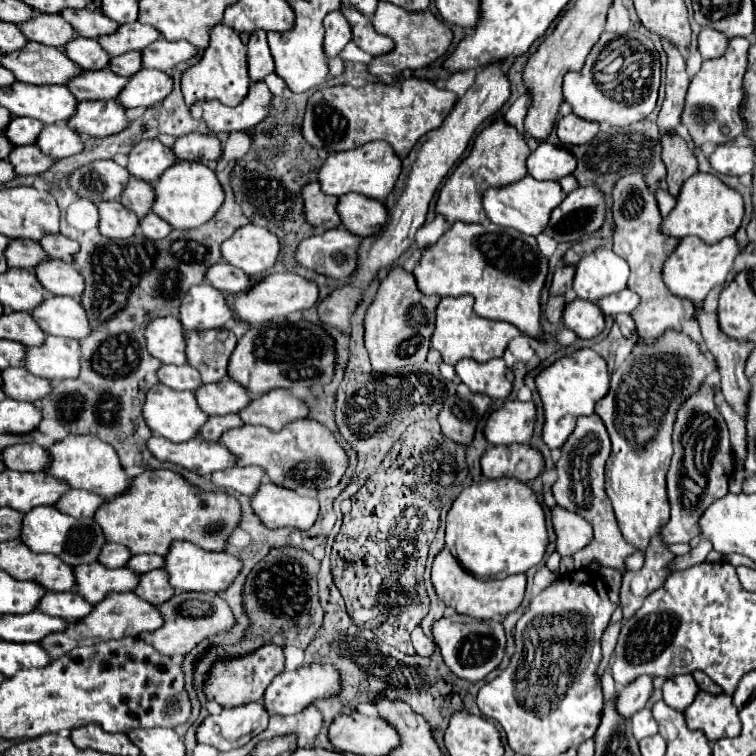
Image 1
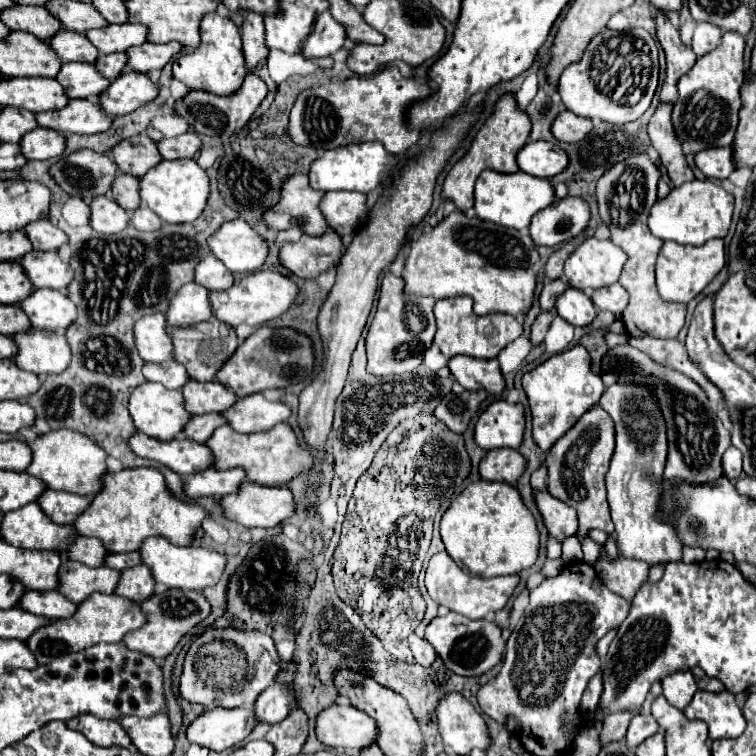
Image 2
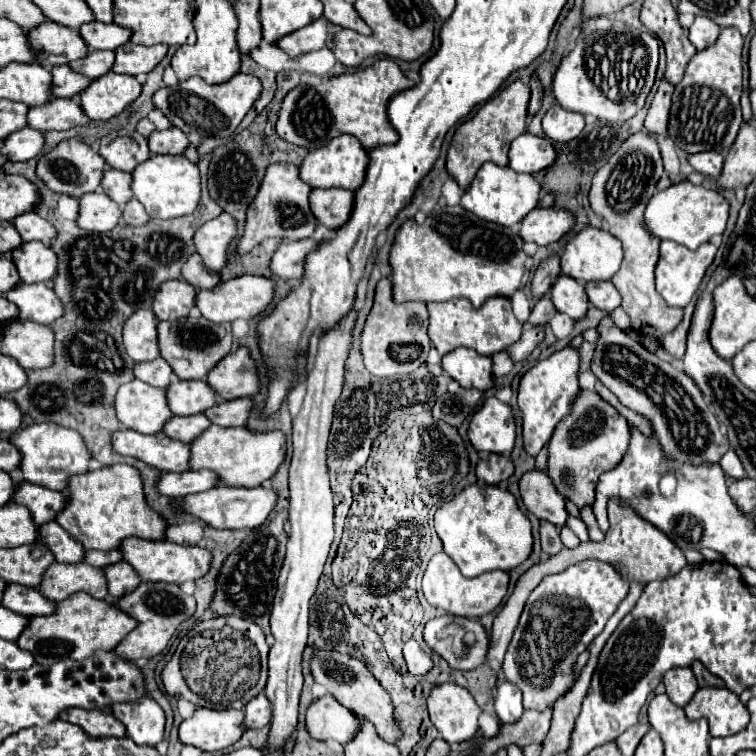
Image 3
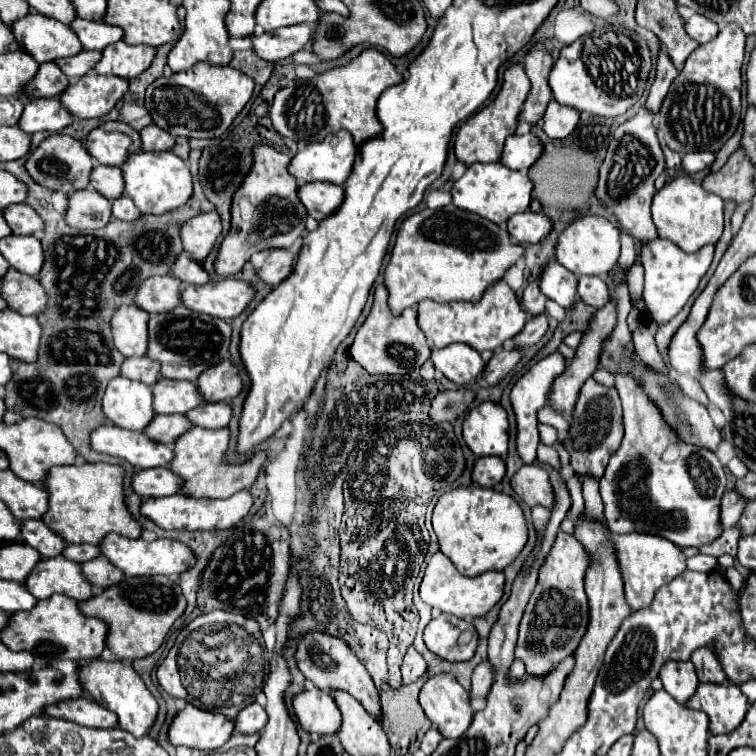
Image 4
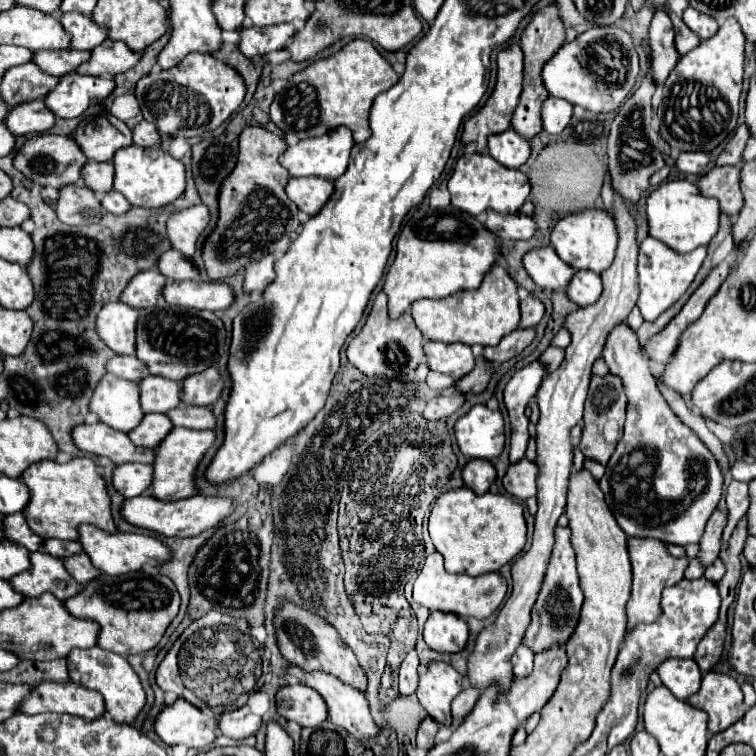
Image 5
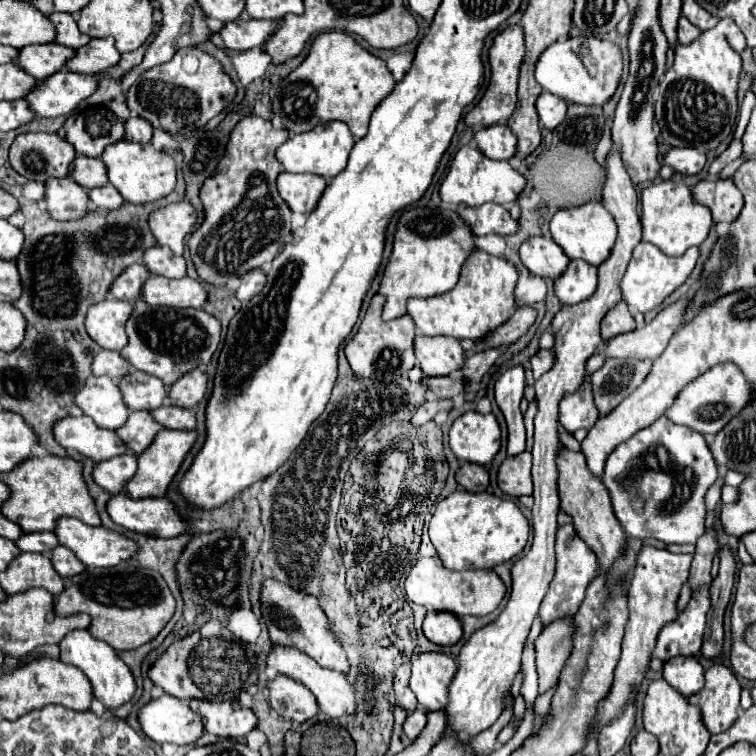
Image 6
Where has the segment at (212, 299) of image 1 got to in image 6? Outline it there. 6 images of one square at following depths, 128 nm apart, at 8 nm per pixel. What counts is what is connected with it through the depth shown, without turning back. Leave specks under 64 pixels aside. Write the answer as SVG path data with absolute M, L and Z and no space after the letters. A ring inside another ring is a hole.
M132 264L114 280L110 296L118 300L138 300L142 296L142 286L148 280L148 276L150 274L144 264Z

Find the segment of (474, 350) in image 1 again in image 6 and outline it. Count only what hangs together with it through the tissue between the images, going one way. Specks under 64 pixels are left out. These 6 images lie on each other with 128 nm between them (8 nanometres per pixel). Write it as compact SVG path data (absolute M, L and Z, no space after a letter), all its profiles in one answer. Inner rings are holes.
M478 250L464 264L456 288L434 298L410 298L408 314L414 318L418 330L426 336L442 334L458 340L462 338L482 340L508 320L506 312L516 306L516 298L514 298L516 282L518 282L518 272L510 262Z

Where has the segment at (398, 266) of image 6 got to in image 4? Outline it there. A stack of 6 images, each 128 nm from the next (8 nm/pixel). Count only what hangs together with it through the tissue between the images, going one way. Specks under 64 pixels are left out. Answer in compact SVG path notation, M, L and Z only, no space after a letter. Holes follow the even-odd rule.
M454 204L440 208L440 210L422 210L412 216L408 216L398 234L396 242L390 254L390 262L386 266L386 288L388 288L388 306L394 316L398 316L402 310L418 304L420 300L434 300L434 302L478 302L486 288L490 288L494 282L502 280L506 270L518 262L518 258L524 254L524 248L520 244L512 244L510 234L504 226L492 224L490 220L480 220L480 216L474 216L472 212L464 212L456 208Z

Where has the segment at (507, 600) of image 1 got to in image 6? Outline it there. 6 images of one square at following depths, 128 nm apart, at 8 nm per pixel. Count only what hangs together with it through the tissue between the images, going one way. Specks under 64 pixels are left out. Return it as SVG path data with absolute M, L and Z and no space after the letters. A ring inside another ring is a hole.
M420 558L410 576L406 578L406 594L414 604L426 606L430 610L446 610L456 616L486 616L494 612L504 594L506 586L498 578L494 570L464 570L464 572L450 572L442 566L440 558Z

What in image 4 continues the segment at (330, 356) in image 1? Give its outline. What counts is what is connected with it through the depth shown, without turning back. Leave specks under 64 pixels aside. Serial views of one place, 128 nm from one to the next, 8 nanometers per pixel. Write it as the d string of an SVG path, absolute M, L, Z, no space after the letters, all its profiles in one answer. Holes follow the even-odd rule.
M222 360L220 364L204 370L198 378L198 390L206 402L232 400L242 392L242 386L240 370L230 360Z

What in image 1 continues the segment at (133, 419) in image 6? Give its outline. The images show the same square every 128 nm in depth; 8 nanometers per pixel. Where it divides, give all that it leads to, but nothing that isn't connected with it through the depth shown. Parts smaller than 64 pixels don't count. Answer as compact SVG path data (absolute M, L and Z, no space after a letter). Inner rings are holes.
M228 414L228 416L210 416L210 420L204 424L204 428L200 430L200 436L208 442L218 442L220 436L230 430L230 428L238 428L244 426L244 422L240 420L238 414Z

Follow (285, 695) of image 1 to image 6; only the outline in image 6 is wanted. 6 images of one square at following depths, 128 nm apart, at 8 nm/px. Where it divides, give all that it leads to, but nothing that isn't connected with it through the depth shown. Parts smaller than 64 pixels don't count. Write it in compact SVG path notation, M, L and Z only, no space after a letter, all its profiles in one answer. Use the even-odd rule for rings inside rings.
M236 698L232 700L190 700L190 708L204 722L206 732L222 738L242 738L256 728L256 716Z

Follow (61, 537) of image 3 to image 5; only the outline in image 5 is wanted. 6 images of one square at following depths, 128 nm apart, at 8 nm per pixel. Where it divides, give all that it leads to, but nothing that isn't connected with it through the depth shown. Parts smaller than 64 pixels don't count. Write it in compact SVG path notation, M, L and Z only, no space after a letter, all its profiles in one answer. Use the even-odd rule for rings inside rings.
M22 512L18 514L10 514L4 518L4 532L6 532L6 538L8 540L14 540L16 544L22 544L26 546L30 552L36 552L40 550L44 538L34 534L26 522L26 516Z

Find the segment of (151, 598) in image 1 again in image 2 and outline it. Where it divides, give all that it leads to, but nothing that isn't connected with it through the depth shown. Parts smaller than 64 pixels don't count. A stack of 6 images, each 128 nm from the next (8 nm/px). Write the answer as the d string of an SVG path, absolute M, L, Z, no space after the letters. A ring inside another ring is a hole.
M140 564L122 572L116 594L126 596L132 602L144 602L148 600L148 596L152 596L152 592L156 592L154 588L156 588L156 582L150 574L150 568Z

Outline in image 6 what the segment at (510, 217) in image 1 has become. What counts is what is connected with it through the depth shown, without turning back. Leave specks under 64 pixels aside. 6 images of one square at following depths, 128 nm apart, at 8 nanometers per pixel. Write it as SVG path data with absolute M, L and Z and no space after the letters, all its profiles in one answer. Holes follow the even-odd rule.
M464 146L462 150L458 150L458 154L450 164L450 170L440 186L440 196L442 196L442 202L446 204L452 204L452 206L466 204L476 208L476 206L482 206L484 202L496 202L496 204L516 202L524 186L526 186L526 178L518 170L514 170L510 162L490 160L480 150Z

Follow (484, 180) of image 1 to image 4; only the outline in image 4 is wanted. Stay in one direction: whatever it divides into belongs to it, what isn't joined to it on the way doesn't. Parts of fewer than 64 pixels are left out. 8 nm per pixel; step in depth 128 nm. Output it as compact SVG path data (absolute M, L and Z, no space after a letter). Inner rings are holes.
M520 64L510 66L504 74L504 82L502 82L498 96L488 106L484 106L474 116L470 116L458 128L456 138L454 138L456 160L460 160L464 166L470 166L474 162L498 162L502 156L502 148L504 148L506 138L516 132L518 114L522 110L522 104L524 104L528 92L530 92L530 80L528 80L524 68Z

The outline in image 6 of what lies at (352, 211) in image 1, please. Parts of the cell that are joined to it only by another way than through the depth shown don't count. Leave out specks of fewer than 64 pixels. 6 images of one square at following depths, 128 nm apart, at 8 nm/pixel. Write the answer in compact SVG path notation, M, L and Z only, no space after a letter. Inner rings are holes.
M282 172L278 176L278 192L292 208L292 212L310 214L316 208L324 188L326 188L326 180L316 174Z

